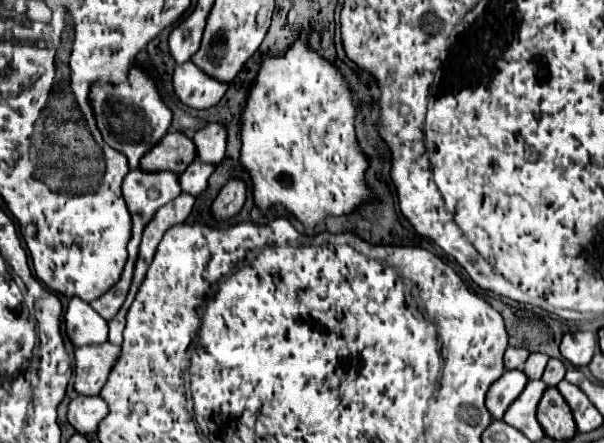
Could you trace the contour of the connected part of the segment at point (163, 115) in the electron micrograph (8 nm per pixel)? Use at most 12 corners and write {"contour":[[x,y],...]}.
{"contour":[[132,66],[92,86],[104,140],[132,170],[172,122],[156,82]]}

